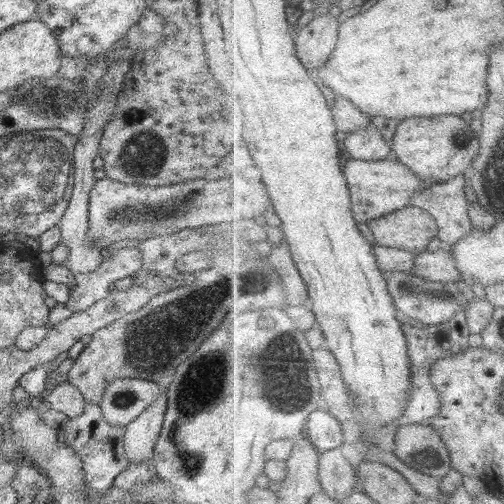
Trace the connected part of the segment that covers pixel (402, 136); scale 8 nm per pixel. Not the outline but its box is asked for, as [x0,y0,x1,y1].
[392,114,483,186]

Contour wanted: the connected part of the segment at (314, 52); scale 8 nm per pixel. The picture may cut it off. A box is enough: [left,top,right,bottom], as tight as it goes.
[296,16,342,68]

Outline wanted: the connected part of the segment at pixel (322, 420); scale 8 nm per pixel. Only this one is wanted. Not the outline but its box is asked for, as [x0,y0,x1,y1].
[306,410,350,454]

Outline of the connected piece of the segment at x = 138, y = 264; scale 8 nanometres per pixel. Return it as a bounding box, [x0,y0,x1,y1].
[65,244,143,314]

